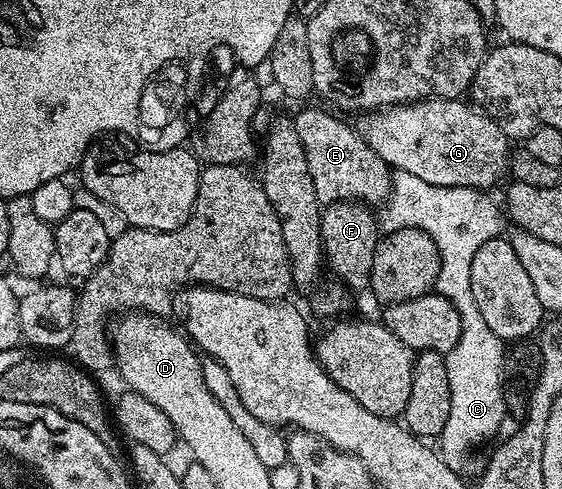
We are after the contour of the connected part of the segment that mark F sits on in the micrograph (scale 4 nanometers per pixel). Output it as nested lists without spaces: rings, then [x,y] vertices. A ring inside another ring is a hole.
[[[351,200],[327,205],[320,213],[320,229],[324,243],[324,259],[332,267],[331,275],[349,290],[368,288],[370,266],[374,266],[374,250],[378,243],[378,216],[371,207]]]

